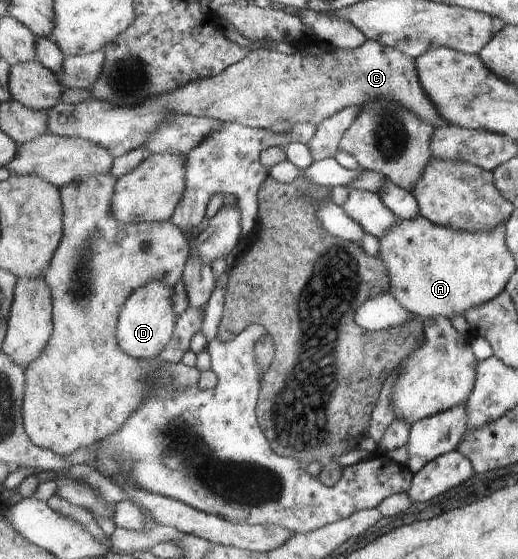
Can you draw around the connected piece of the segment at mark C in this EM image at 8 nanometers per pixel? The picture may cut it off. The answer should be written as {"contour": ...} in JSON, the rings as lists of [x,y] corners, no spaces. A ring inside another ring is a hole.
{"contour":[[[369,40],[356,50],[333,47],[330,53],[322,55],[312,51],[303,55],[300,48],[293,55],[286,55],[261,47],[217,77],[194,82],[138,105],[112,105],[94,98],[79,105],[61,102],[47,112],[48,134],[88,139],[106,147],[117,158],[146,146],[148,139],[174,113],[237,122],[252,128],[268,128],[280,121],[319,126],[342,109],[362,107],[374,99],[390,99],[437,128],[449,123],[422,89],[417,59]]]}

